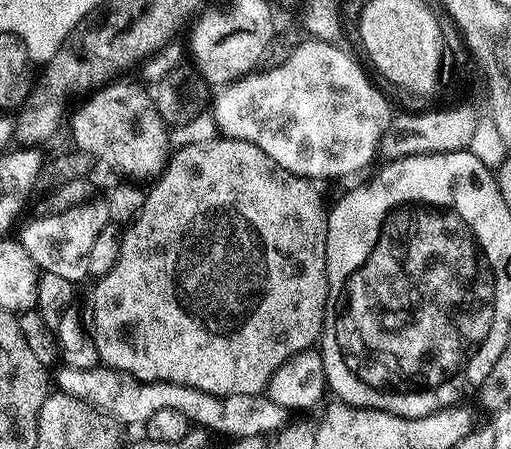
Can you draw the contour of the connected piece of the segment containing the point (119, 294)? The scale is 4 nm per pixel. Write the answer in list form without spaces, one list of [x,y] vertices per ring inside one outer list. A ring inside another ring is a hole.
[[[221,135],[210,142],[194,142],[194,146],[186,146],[185,148],[175,149],[169,155],[167,164],[164,165],[164,171],[159,173],[156,185],[151,189],[147,189],[144,205],[142,210],[123,229],[120,237],[120,257],[118,262],[114,262],[114,266],[102,277],[95,281],[96,285],[92,288],[92,328],[90,324],[90,335],[92,341],[96,344],[96,355],[99,363],[106,368],[113,368],[116,372],[125,372],[134,377],[135,380],[141,380],[146,384],[180,384],[183,388],[194,388],[200,392],[208,393],[211,396],[219,398],[240,397],[240,396],[259,396],[267,389],[267,386],[273,380],[276,372],[283,368],[293,358],[307,353],[308,348],[319,341],[324,331],[324,311],[328,305],[328,275],[326,274],[326,234],[328,233],[328,214],[329,209],[324,208],[324,204],[320,201],[320,196],[315,192],[313,181],[303,177],[295,176],[290,170],[286,170],[282,166],[278,166],[278,162],[274,162],[274,158],[270,158],[270,154],[266,154],[258,146],[254,146],[245,140],[232,140],[231,137]]]

